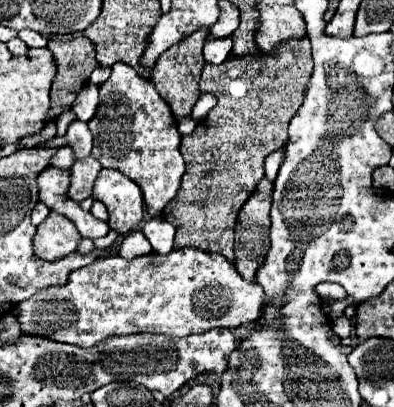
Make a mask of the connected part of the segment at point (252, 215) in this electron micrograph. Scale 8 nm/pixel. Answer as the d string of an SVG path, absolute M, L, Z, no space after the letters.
M262 178L258 188L254 190L254 194L250 196L250 200L242 206L236 228L234 228L234 232L236 232L236 244L234 244L236 270L246 282L256 282L256 272L260 270L260 266L268 254L268 248L270 248L270 240L268 240L270 206L272 206L272 182Z

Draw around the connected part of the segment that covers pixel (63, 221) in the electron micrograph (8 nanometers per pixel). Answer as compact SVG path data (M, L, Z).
M50 212L48 218L38 226L34 236L34 254L42 260L56 262L70 252L74 252L80 244L82 236L78 234L76 226L68 222L66 216L58 212Z

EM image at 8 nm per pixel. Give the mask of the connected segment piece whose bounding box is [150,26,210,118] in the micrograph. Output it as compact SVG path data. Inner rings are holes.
M202 26L198 28L194 34L182 38L182 42L176 42L174 46L170 46L164 54L160 54L154 70L152 70L152 76L150 80L154 82L158 94L168 102L170 110L174 112L176 118L184 118L184 116L190 116L190 110L192 106L198 102L200 98L200 90L198 90L198 82L200 82L200 72L206 64L204 56L202 56L202 48L204 48L204 42L208 38L208 28Z

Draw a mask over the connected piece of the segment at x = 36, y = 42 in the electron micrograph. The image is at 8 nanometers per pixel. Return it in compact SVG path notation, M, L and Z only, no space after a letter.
M20 30L18 38L24 40L28 48L44 48L46 46L46 38L34 30Z

